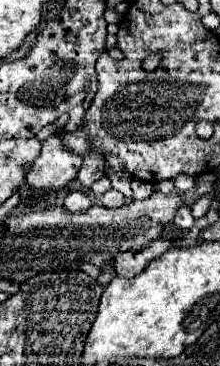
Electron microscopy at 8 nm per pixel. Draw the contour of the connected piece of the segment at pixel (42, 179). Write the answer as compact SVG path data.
M58 129L44 141L40 157L34 161L30 173L26 175L26 183L34 191L40 193L62 191L78 175L82 159L76 157L74 153L68 153L68 149L62 147L58 139L60 133L62 129Z

